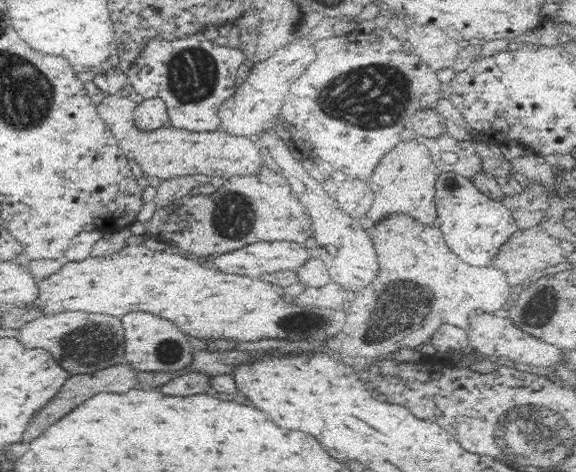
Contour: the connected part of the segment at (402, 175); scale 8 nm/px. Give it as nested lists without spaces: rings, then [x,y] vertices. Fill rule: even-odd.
[[[410,140],[400,142],[392,152],[388,152],[378,168],[374,170],[374,194],[376,204],[368,212],[372,220],[378,220],[386,214],[408,214],[422,224],[432,224],[436,220],[434,208],[434,182],[438,178],[434,160],[426,146]]]

